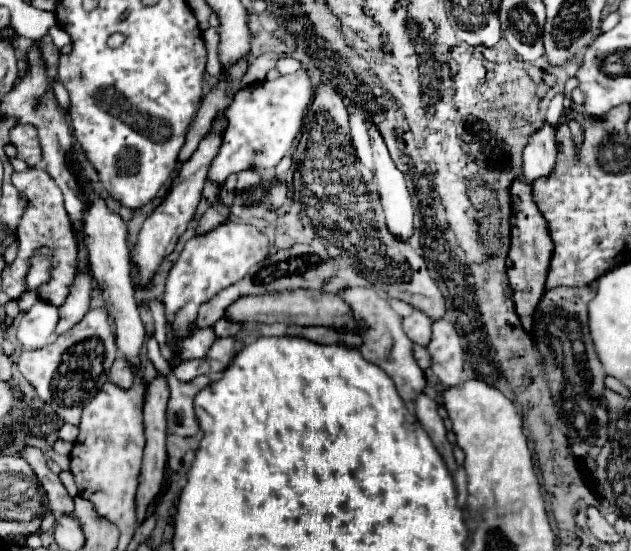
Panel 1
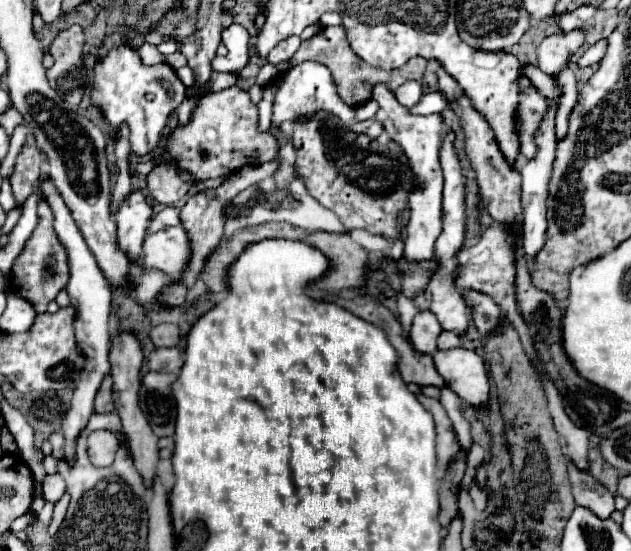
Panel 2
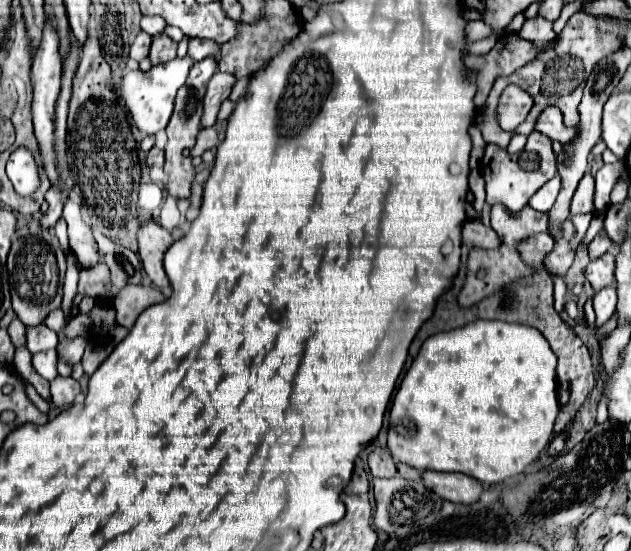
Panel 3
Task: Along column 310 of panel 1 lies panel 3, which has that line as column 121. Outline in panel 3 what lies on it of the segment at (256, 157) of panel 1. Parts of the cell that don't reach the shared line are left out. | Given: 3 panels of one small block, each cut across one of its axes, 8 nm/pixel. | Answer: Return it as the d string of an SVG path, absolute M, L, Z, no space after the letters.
M184 56L184 58L176 58L170 62L152 66L150 72L128 70L124 74L122 84L118 86L118 96L120 96L120 102L124 102L124 106L126 106L126 114L130 116L130 122L142 134L156 134L158 130L166 128L166 122L170 120L170 114L172 114L176 92L186 82L188 70L192 64L194 64L194 60L190 56Z

